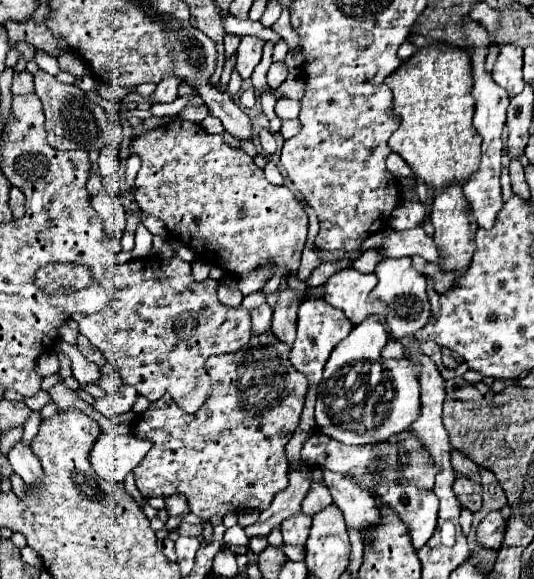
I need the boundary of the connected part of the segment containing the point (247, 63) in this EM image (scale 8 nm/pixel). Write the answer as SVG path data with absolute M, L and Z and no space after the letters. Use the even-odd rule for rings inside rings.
M242 36L240 46L238 46L238 54L236 54L236 70L240 72L240 76L244 80L252 76L254 68L262 60L262 48L264 48L264 40L262 38Z

